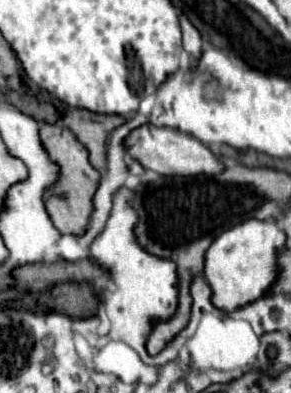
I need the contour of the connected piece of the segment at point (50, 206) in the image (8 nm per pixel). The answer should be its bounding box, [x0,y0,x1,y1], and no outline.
[39,122,99,234]

